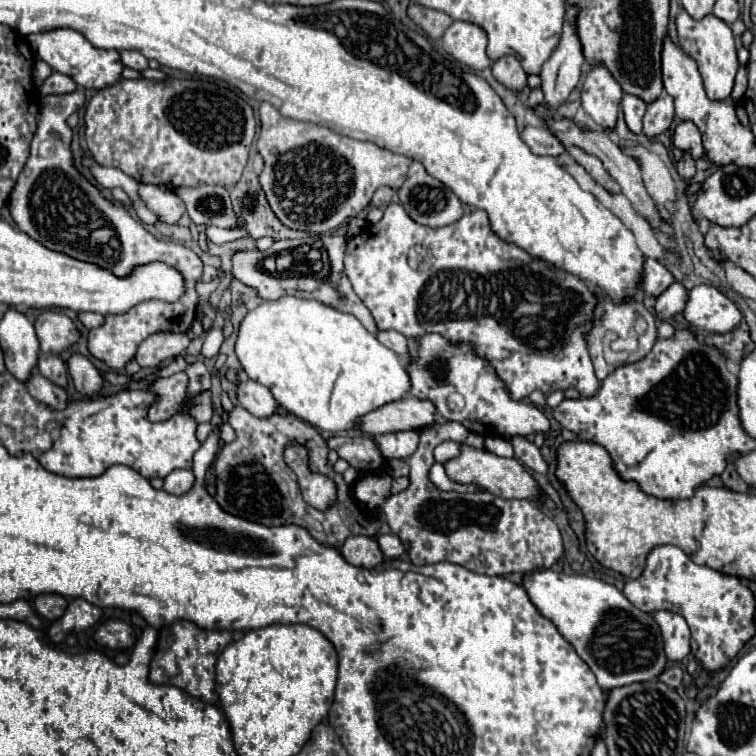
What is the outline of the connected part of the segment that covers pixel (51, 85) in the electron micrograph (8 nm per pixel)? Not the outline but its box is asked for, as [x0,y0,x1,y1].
[38,71,76,95]

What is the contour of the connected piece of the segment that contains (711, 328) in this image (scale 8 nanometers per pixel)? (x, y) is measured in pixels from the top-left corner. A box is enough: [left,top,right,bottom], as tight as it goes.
[684,285,742,333]

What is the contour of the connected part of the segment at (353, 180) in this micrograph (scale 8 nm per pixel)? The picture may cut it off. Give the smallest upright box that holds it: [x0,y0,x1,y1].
[256,103,410,235]

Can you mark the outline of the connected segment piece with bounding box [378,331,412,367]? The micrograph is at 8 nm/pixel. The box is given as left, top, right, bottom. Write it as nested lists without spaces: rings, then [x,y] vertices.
[[[380,331],[380,333],[378,333],[378,341],[380,341],[382,345],[386,345],[388,349],[396,351],[396,353],[402,357],[404,367],[410,365],[412,357],[410,357],[410,353],[408,353],[408,341],[406,341],[406,337],[404,337],[402,333],[398,333],[398,331]]]

